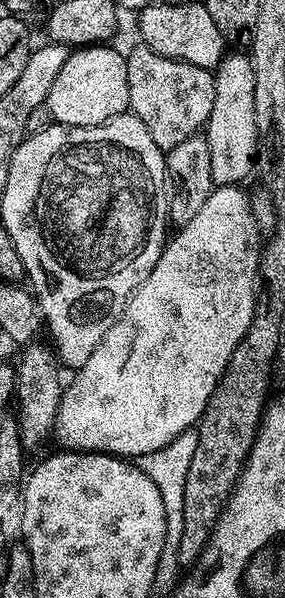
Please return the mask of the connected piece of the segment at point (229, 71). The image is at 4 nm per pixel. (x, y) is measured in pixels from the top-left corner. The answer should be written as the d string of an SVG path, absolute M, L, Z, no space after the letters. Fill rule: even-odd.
M244 53L222 57L213 74L213 107L207 123L207 139L210 146L211 170L219 170L223 184L239 184L253 170L253 153L257 150L259 135L255 121L255 72L253 63Z

